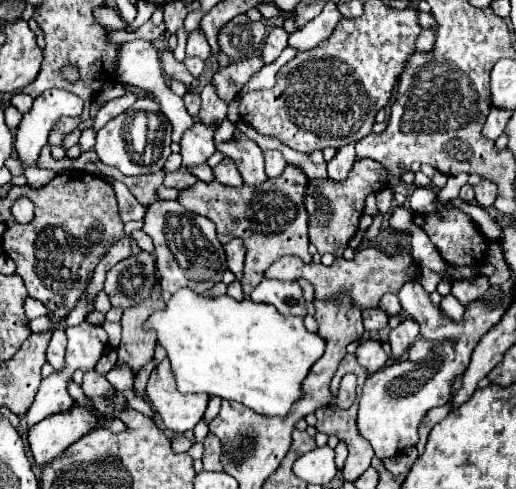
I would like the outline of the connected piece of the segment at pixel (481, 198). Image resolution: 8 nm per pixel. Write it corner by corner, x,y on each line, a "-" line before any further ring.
483,180
481,184
473,186
473,190
475,190
475,202
479,206
483,206
483,208
493,206
495,196
497,196
497,184
491,184
489,180

